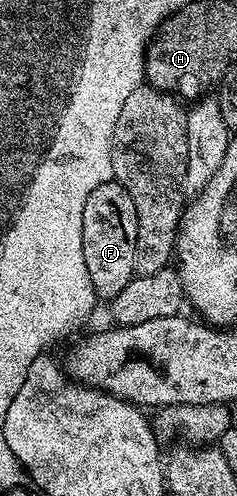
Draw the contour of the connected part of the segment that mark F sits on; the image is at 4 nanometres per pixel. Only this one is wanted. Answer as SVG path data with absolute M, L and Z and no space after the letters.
M115 179L102 183L102 187L94 187L90 191L90 199L86 199L86 207L82 211L82 255L86 255L86 271L90 271L90 283L94 283L94 291L101 302L111 303L136 276L134 263L134 243L138 239L138 215L134 211L134 199Z

